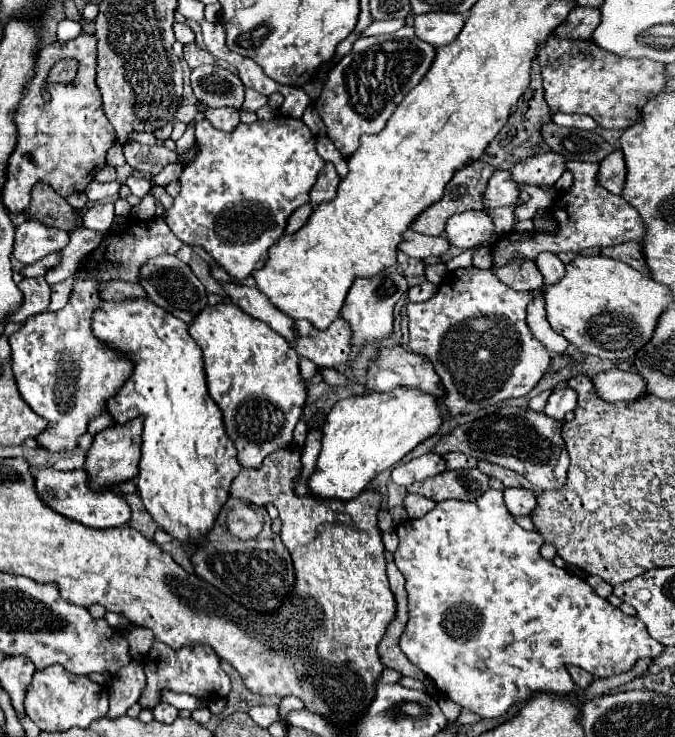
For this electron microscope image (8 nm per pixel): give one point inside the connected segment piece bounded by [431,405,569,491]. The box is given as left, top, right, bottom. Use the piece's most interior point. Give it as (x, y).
(529, 443)

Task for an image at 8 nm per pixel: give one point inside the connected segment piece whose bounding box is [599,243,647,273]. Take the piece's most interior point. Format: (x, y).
(630, 253)

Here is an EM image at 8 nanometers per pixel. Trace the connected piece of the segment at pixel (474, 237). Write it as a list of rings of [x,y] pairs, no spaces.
[[[465,211],[449,217],[443,235],[449,245],[465,251],[485,243],[493,235],[493,221],[485,211]]]

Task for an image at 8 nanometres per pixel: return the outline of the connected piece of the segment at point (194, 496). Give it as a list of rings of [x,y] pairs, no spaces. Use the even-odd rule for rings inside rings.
[[[147,299],[101,301],[91,319],[93,335],[105,347],[125,355],[133,365],[133,371],[119,393],[107,401],[107,413],[117,425],[129,423],[137,415],[143,417],[142,455],[137,489],[145,509],[151,513],[155,523],[181,543],[193,543],[205,537],[229,497],[231,481],[241,471],[235,445],[229,441],[223,427],[223,413],[207,391],[203,353],[191,339],[187,327],[189,325],[185,325],[181,319],[173,317]]]

